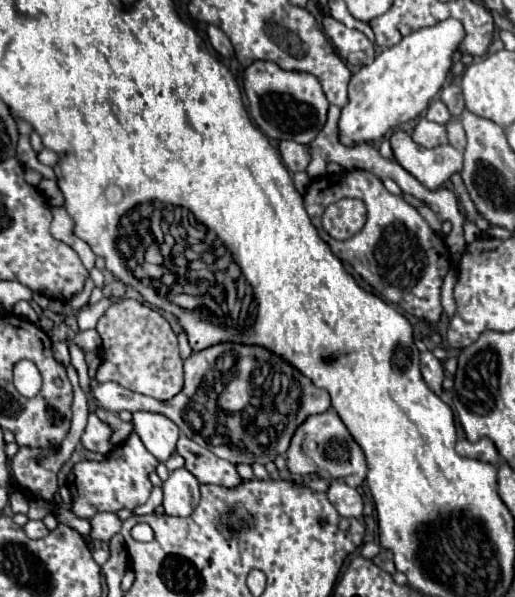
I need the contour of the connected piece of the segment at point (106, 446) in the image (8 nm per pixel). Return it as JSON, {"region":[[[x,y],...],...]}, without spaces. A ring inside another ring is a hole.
{"region":[[[90,411],[88,425],[86,425],[86,431],[82,435],[82,445],[90,451],[108,455],[114,449],[112,435],[114,435],[114,429],[106,421],[102,421],[94,411]]]}

